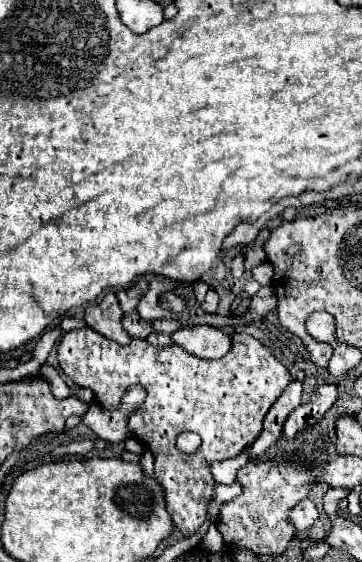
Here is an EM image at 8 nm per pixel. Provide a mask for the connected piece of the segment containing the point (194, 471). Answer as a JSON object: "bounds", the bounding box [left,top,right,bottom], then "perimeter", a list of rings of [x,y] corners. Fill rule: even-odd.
{"bounds":[58,328,290,536],"perimeter":[[[76,328],[64,334],[64,338],[58,344],[58,362],[60,368],[82,388],[90,388],[98,400],[100,406],[108,410],[118,410],[120,398],[126,392],[128,386],[140,384],[146,388],[148,396],[144,404],[134,410],[128,418],[130,432],[148,444],[150,452],[156,456],[154,462],[154,478],[162,484],[166,492],[166,508],[176,524],[176,528],[184,534],[190,536],[194,534],[206,520],[206,510],[210,504],[210,496],[214,490],[214,478],[210,472],[210,464],[216,460],[228,460],[238,456],[246,446],[250,446],[260,430],[262,430],[262,420],[270,406],[276,402],[278,394],[290,384],[290,372],[284,364],[280,364],[270,350],[260,344],[256,338],[248,334],[234,332],[232,334],[232,350],[220,358],[220,360],[200,360],[182,350],[180,346],[172,344],[168,348],[154,348],[146,340],[132,338],[128,346],[120,346],[92,328]],[[182,432],[196,432],[202,438],[202,446],[194,454],[182,454],[174,444],[178,434]]]}

